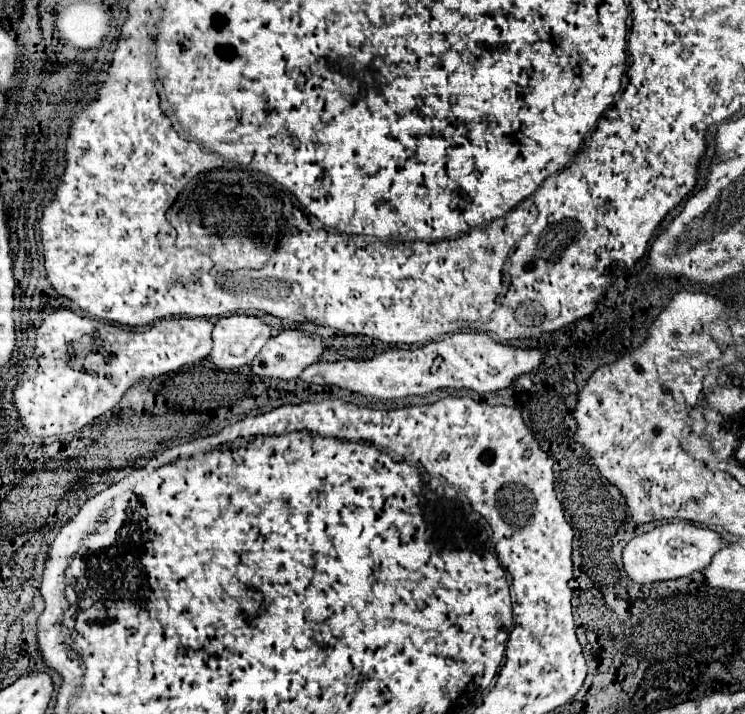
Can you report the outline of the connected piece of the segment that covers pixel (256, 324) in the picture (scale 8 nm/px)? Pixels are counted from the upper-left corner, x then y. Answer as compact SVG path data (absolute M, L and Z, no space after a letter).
M225 316L217 320L211 338L211 362L219 370L233 370L251 364L271 338L271 328L257 316Z

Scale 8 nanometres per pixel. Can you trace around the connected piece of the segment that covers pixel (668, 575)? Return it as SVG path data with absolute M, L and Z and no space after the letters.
M669 522L669 524L657 526L651 532L643 532L635 536L625 546L621 560L629 580L637 584L651 584L651 582L691 576L693 572L703 570L711 562L713 554L723 546L725 542L711 528L701 528L691 522Z

